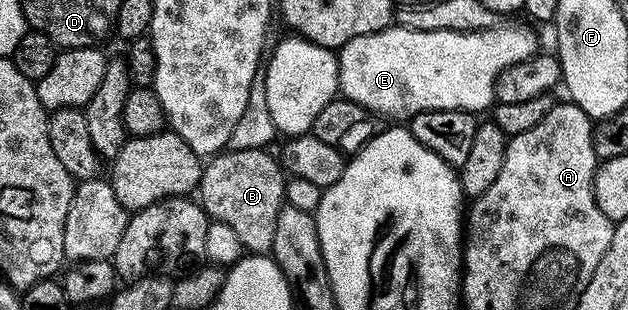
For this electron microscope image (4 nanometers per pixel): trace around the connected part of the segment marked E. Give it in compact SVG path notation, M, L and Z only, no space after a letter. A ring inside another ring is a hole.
M391 26L380 30L376 34L364 34L360 38L352 38L352 42L345 44L337 53L339 66L338 87L341 95L347 100L364 106L369 112L375 113L382 118L385 118L385 116L403 116L403 118L409 118L415 116L418 112L427 112L428 110L460 110L461 112L481 113L481 108L487 107L489 109L495 103L494 84L498 81L499 74L504 70L508 70L508 66L512 66L516 62L524 62L529 56L535 55L540 48L538 36L532 29L502 27L495 26L488 30L480 30L479 32L449 32L448 30L413 32L401 26Z

